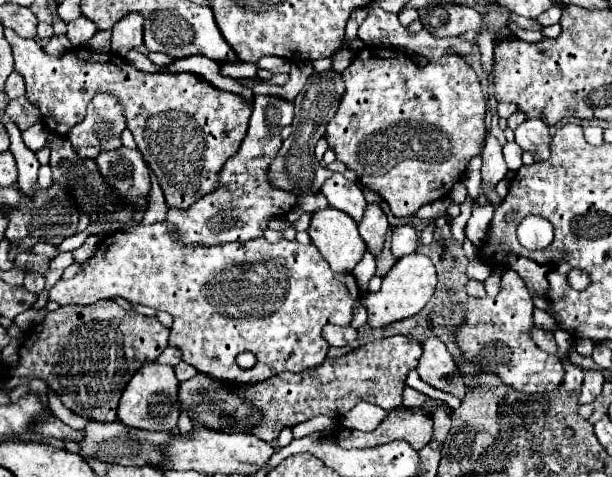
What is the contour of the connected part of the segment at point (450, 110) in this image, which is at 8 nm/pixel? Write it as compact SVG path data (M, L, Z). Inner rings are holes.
M367 46L343 70L343 80L345 96L325 132L337 160L351 168L359 182L377 192L389 204L395 218L413 218L423 204L447 198L467 170L469 160L481 154L485 142L487 98L473 68L455 54L421 66L405 52Z

